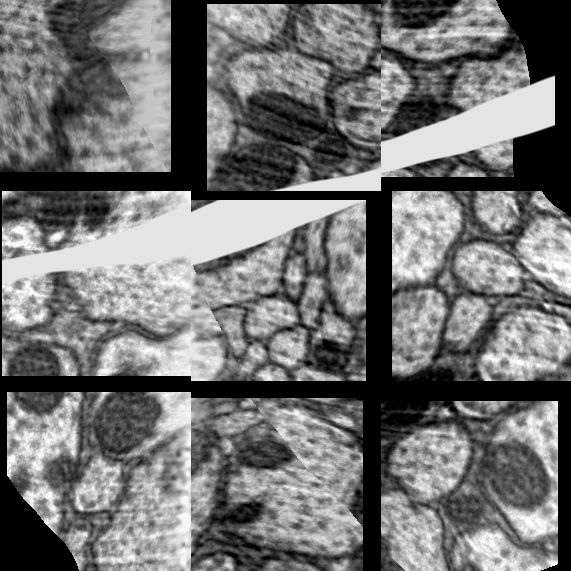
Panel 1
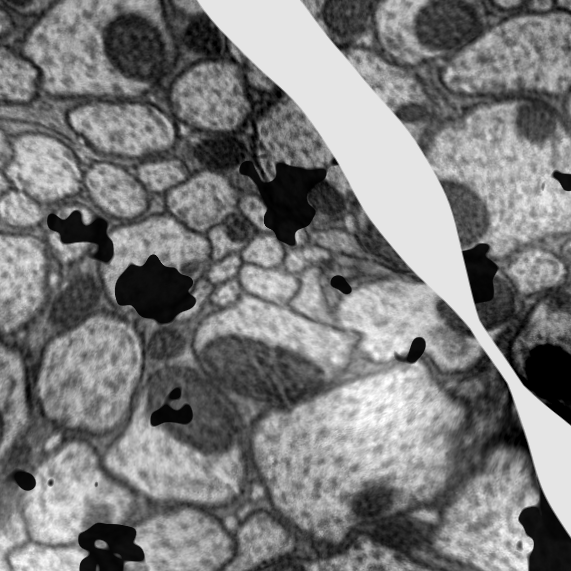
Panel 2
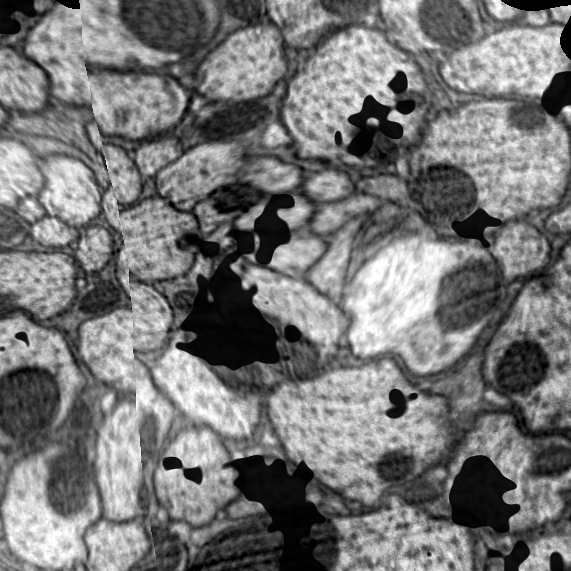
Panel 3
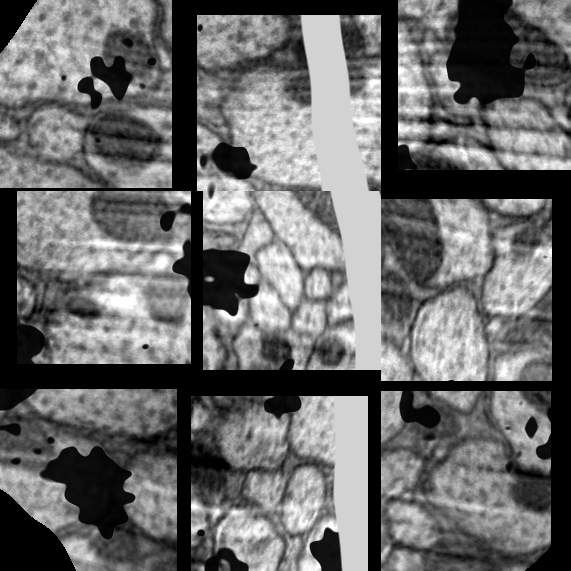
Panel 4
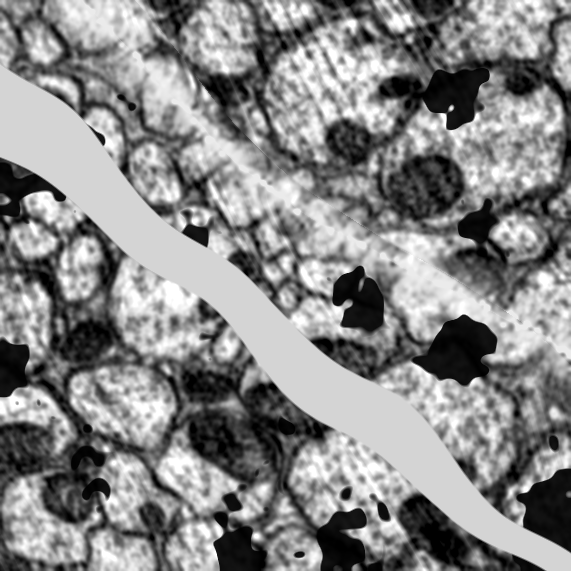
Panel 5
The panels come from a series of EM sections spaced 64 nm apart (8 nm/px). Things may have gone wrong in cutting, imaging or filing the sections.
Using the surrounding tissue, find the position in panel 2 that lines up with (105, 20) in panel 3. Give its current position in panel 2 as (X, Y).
(95, 57)

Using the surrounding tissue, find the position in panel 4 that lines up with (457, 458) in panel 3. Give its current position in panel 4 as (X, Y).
(255, 58)

